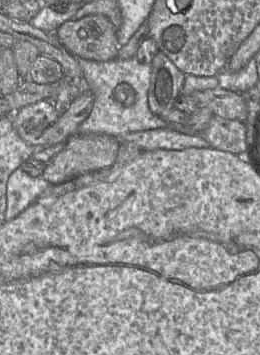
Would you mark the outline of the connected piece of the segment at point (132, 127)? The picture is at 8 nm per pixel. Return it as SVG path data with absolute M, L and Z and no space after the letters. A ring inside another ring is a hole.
M134 56L128 60L113 59L110 61L95 61L76 57L83 71L83 77L95 96L92 111L83 121L77 133L106 134L116 137L119 144L130 142L137 145L143 151L155 149L183 150L190 147L211 147L205 139L204 133L195 133L188 126L177 123L167 123L161 117L155 115L148 106L148 91L151 83L151 64L142 64ZM121 84L129 84L135 92L134 103L124 105L114 97L115 88Z

